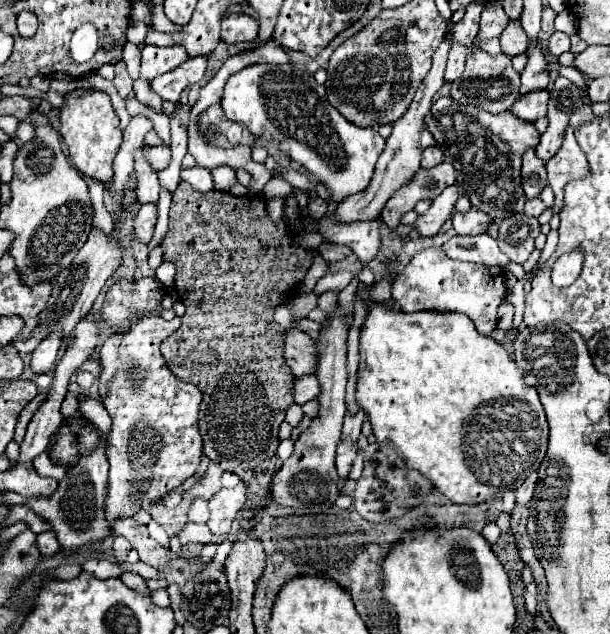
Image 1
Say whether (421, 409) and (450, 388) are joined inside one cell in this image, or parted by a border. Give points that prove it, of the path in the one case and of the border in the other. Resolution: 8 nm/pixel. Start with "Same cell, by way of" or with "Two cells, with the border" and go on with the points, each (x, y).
Same cell, by way of (436, 401)

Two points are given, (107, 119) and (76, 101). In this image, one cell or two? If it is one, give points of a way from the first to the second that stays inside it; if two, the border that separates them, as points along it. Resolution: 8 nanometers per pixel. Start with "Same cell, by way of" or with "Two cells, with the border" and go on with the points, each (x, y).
Same cell, by way of (85, 119)

